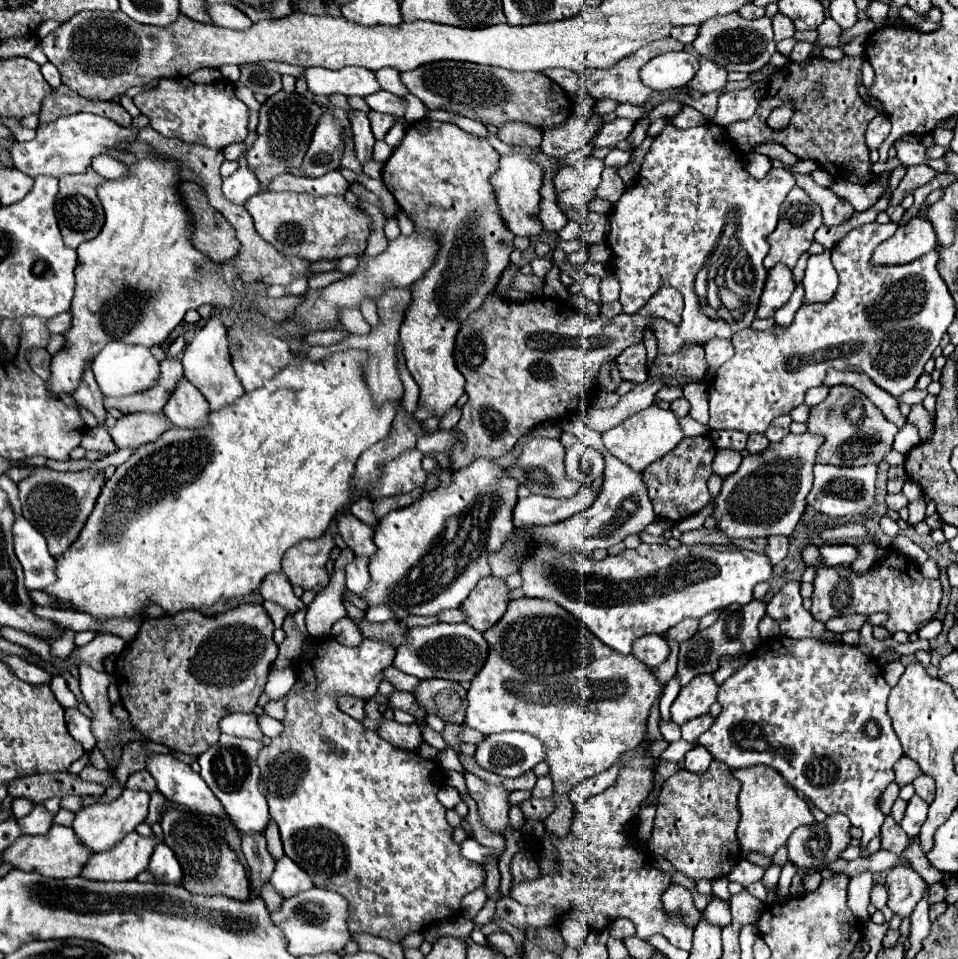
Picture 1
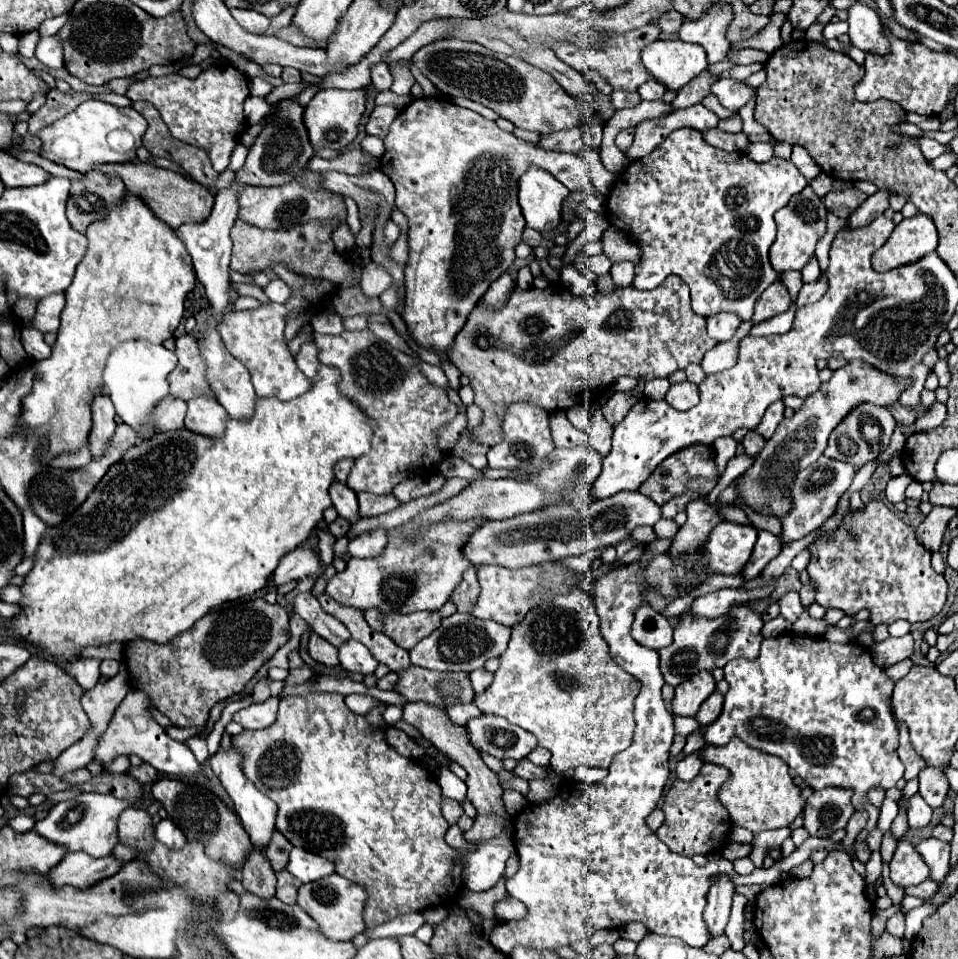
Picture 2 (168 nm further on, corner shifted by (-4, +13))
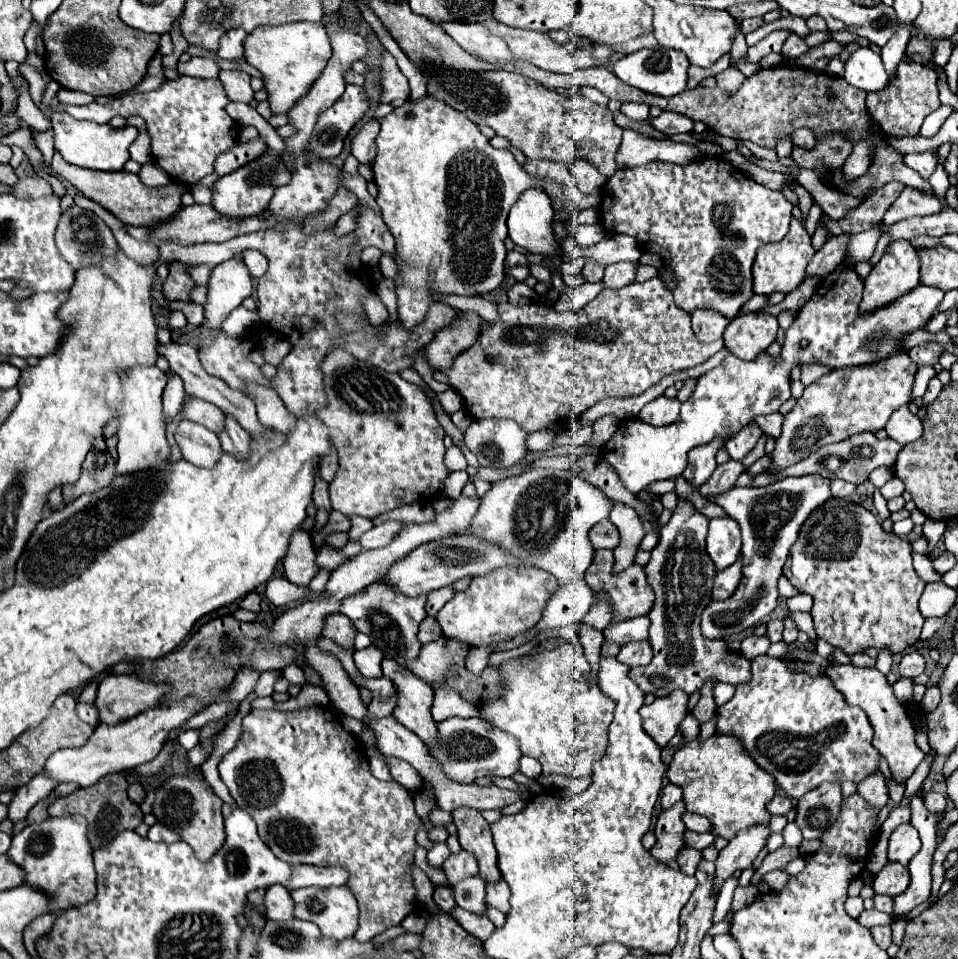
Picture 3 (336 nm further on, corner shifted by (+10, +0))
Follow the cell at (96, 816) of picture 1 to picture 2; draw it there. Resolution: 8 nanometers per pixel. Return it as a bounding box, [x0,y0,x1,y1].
[32,793,130,857]

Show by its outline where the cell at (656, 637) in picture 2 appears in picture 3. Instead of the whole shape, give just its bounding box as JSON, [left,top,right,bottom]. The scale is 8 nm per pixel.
[618,640,652,666]

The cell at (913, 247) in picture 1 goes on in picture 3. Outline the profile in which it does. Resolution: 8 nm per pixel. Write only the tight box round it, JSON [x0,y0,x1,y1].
[862,240,920,312]

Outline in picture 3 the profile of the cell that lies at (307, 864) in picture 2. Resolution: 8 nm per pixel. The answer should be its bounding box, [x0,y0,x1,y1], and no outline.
[286,866,348,892]

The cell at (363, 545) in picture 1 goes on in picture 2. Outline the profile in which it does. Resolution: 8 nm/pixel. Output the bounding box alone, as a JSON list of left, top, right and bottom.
[330,481,360,523]

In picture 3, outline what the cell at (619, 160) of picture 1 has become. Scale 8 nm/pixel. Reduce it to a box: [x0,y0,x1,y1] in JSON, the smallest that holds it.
[616,130,700,168]

